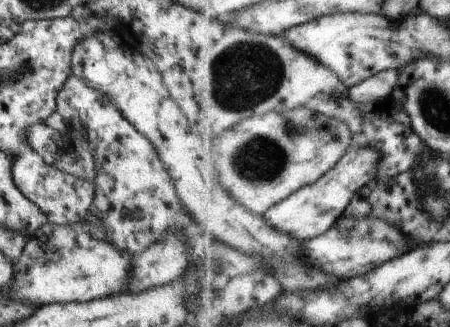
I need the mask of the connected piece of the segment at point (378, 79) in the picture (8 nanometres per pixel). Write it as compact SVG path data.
M388 70L384 74L370 78L358 86L351 87L351 96L354 102L372 107L375 101L384 100L396 90L398 84L398 70Z

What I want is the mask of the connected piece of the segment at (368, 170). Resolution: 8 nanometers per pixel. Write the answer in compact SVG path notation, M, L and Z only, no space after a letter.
M354 146L344 156L334 170L324 175L318 182L305 186L290 198L273 206L266 214L266 218L286 234L292 234L300 240L312 240L326 234L344 215L352 199L365 186L375 185L382 160L380 150L374 148L357 148Z

